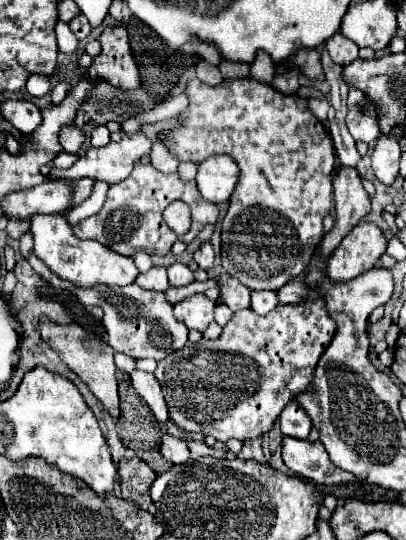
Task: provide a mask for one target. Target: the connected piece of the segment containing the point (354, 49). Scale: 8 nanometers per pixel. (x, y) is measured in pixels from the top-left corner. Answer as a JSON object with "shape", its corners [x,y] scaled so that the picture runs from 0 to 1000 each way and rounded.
{"shape":[[[825,61],[800,83],[810,91],[810,102],[815,102],[820,117],[830,117],[840,124],[850,124],[850,120],[860,120],[860,117],[869,117],[879,109],[884,87],[865,72],[845,69],[840,61]]]}

